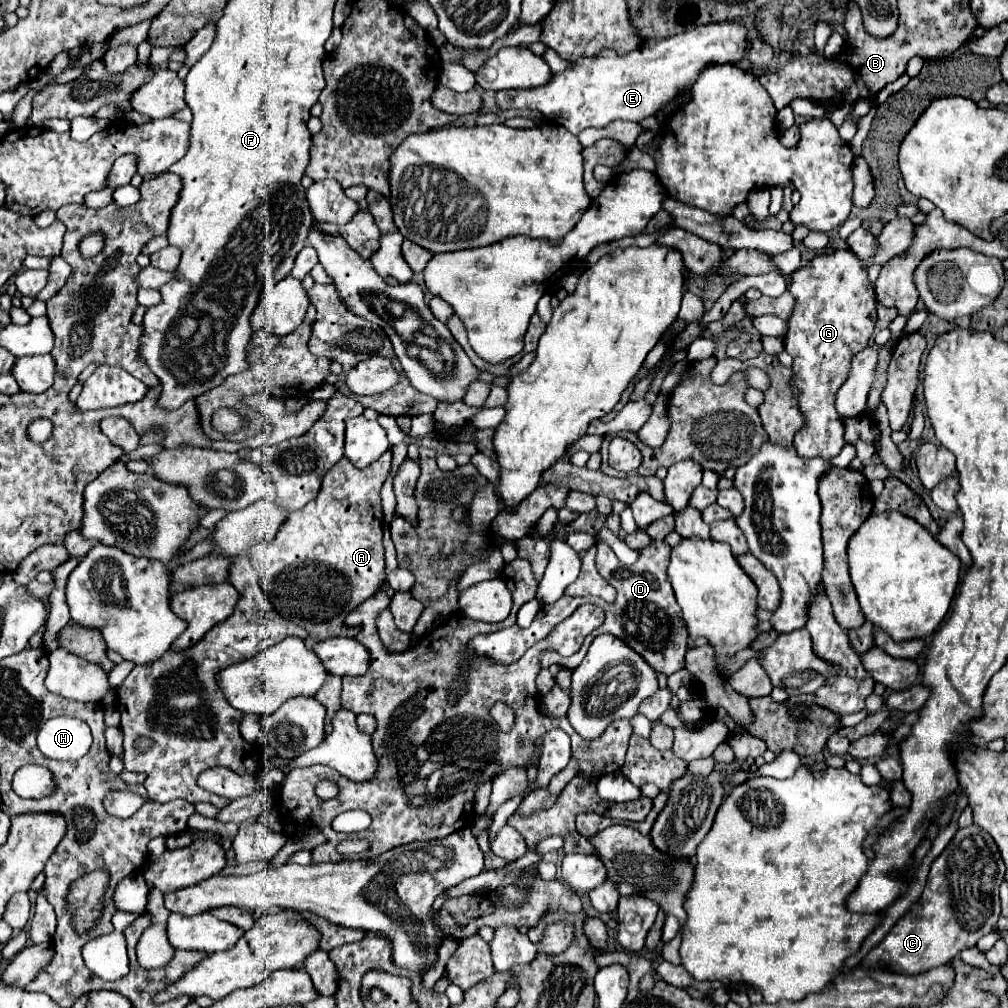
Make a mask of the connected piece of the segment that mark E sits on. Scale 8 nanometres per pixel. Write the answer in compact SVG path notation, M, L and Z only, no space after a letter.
M710 23L700 25L692 31L684 31L680 35L672 35L666 39L652 39L644 45L640 45L636 51L630 51L626 55L614 55L612 49L604 49L596 53L594 57L578 57L570 61L570 67L560 73L552 73L552 79L546 85L532 87L532 89L504 89L496 93L496 105L498 109L536 109L544 117L556 121L558 125L566 127L574 135L578 135L582 129L588 127L604 127L614 119L624 121L642 121L646 117L656 115L664 103L672 101L678 91L690 89L700 75L702 69L706 69L710 63L734 63L746 55L746 29L738 23Z

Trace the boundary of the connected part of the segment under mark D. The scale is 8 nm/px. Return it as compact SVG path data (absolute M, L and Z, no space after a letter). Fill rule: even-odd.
M604 541L596 543L596 567L600 575L606 575L608 583L616 589L614 603L598 603L606 611L606 623L598 633L618 637L638 655L642 655L656 673L664 675L684 669L684 655L688 649L686 623L664 571L664 567L668 567L668 551L670 547L664 541L652 541L650 547L640 551L640 559L628 567L616 559L614 551Z

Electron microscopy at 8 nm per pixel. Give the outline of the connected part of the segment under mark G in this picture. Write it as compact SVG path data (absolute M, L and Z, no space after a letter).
M848 249L816 255L806 267L800 267L792 273L792 279L788 283L788 291L792 291L796 305L790 315L790 329L784 335L784 347L792 355L792 371L794 371L794 383L800 391L798 395L798 409L804 415L802 429L794 435L794 445L798 455L804 457L834 457L838 451L846 445L844 441L844 423L840 423L840 417L834 409L834 397L840 385L846 381L850 371L850 361L856 355L856 351L864 351L868 347L868 341L874 331L876 323L876 297L874 287L868 281L866 271L860 267L860 259L852 255Z

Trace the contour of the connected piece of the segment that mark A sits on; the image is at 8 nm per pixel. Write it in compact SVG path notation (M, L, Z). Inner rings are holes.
M390 451L364 471L356 471L348 459L340 459L324 475L322 489L314 501L290 513L272 541L262 541L248 549L274 609L308 631L308 649L326 637L352 637L358 627L346 625L344 619L386 583L380 489L390 473L390 463Z

